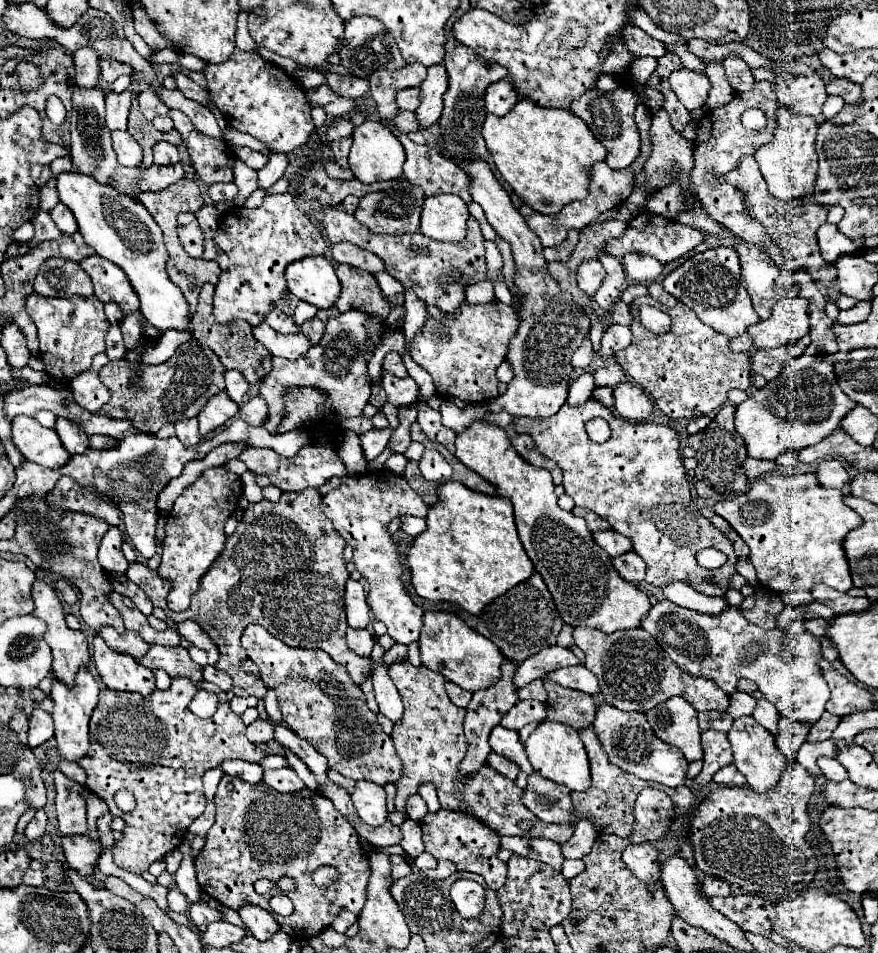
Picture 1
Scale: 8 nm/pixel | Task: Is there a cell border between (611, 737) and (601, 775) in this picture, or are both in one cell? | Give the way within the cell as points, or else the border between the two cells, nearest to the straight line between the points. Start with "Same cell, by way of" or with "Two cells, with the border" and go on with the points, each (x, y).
Two cells, with the border (593, 724), (608, 759), (620, 769), (633, 773), (640, 779), (651, 781), (654, 785)

